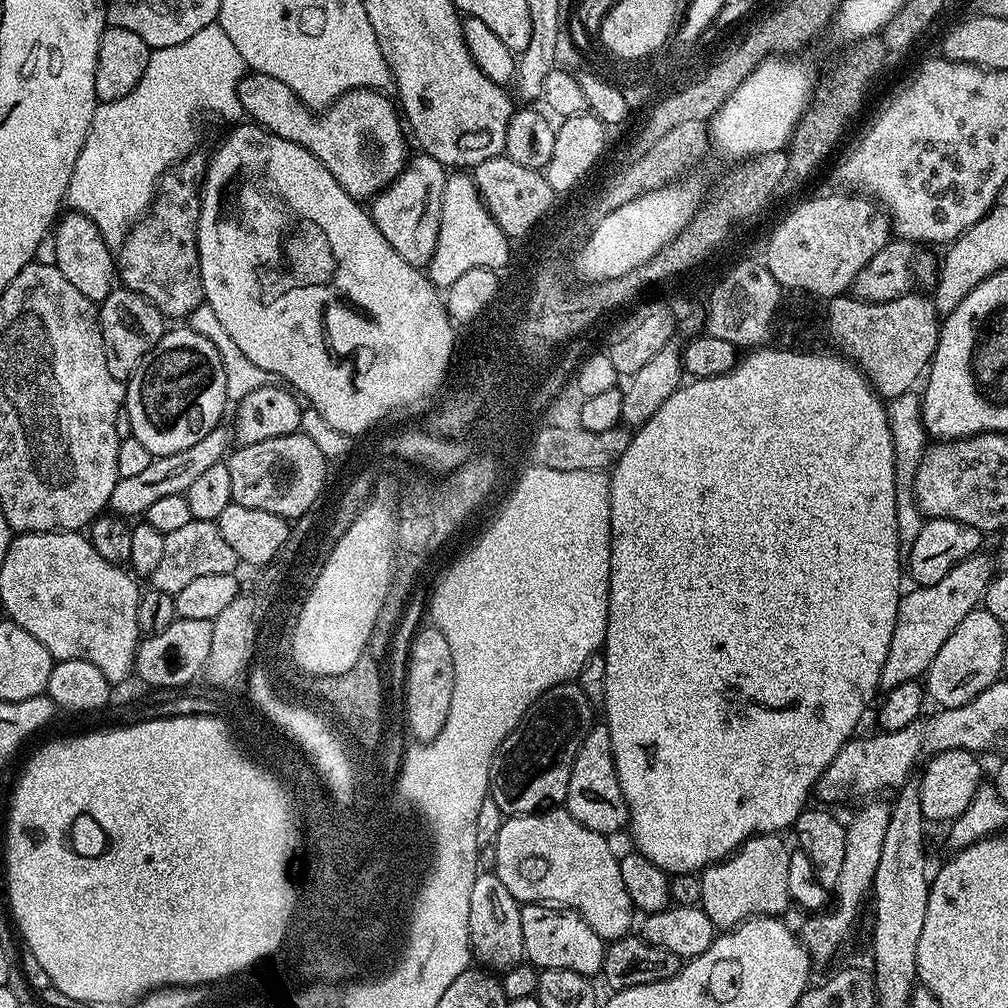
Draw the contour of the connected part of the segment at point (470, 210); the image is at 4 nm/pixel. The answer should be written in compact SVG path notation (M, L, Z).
M464 170L453 171L444 181L438 240L434 246L434 254L426 266L428 279L437 289L447 290L454 282L454 278L462 278L466 270L501 270L500 268L504 267L507 269L510 264L508 246L509 236L499 228L498 222L488 212L473 177Z

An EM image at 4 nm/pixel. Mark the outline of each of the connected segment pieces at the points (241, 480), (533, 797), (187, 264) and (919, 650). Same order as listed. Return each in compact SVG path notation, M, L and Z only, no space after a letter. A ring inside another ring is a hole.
M301 431L237 447L227 457L226 463L230 470L233 504L270 510L270 514L285 518L299 518L313 508L330 476L330 464L322 450L318 450L318 446L314 446L314 442L310 442Z
M579 683L556 684L532 703L522 722L494 754L488 779L490 798L509 816L530 816L545 806L567 801L570 770L584 736L594 723L594 705L582 694Z
M196 150L169 168L157 187L154 210L133 224L114 256L119 283L142 294L168 318L187 318L199 304L205 303L196 245L205 167L206 156Z
M981 550L967 556L942 582L934 586L913 587L913 592L905 591L900 597L898 618L894 622L894 638L890 638L890 654L886 654L886 666L882 666L880 687L887 690L902 686L902 682L919 681L927 673L930 662L934 662L938 650L946 643L946 638L958 630L958 622L966 618L983 601L986 590L994 575L993 557Z

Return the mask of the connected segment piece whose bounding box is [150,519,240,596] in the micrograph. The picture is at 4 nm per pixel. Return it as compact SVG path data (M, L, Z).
M194 520L186 522L178 530L164 536L162 559L154 574L150 577L151 587L162 590L166 594L176 596L190 582L205 574L233 574L237 571L240 559L234 549L222 538L222 530L214 520Z

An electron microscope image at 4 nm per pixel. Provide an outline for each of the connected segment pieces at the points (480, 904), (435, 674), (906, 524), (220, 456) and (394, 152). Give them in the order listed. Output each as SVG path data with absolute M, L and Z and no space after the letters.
M493 871L477 873L470 890L468 940L471 942L472 955L479 965L502 972L521 963L524 943L520 909L519 901L514 899Z
M421 627L412 639L403 693L407 731L411 735L413 732L420 742L433 740L438 730L446 726L446 714L450 714L450 698L454 694L454 658L450 654L450 645L436 627L427 627Z
M911 391L901 396L895 396L893 400L887 401L886 404L890 434L894 442L894 470L896 471L894 510L898 514L898 538L901 545L904 546L911 546L914 538L918 538L918 534L922 534L922 526L926 519L918 506L916 491L914 490L914 478L918 474L918 466L924 457L926 447L926 433L920 402L921 397L915 391Z
M221 422L214 430L210 430L210 434L206 434L206 438L194 442L194 446L189 446L187 450L178 450L178 454L170 454L169 456L155 457L145 471L139 472L131 478L117 480L108 508L117 516L125 518L143 517L144 511L150 506L154 506L154 502L158 502L158 498L167 498L170 494L184 495L190 485L208 467L221 463L229 455L233 444L233 429L229 425L227 428L227 423Z
M249 71L237 82L237 96L241 100L245 117L267 128L278 138L286 138L286 142L294 142L310 150L310 154L314 154L314 158L318 158L318 162L322 162L322 166L330 170L330 174L334 174L338 186L342 186L342 190L346 190L346 194L353 196L357 202L364 202L364 199L367 201L375 197L377 192L383 192L394 178L398 178L410 159L408 144L404 141L406 128L402 123L401 113L397 105L393 101L391 104L384 95L383 91L375 88L356 88L342 94L329 108L317 114L296 97L290 86L286 86L286 82L270 78L270 74Z

